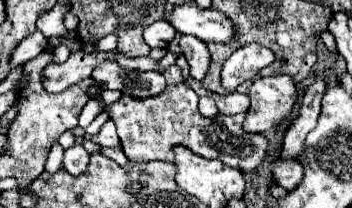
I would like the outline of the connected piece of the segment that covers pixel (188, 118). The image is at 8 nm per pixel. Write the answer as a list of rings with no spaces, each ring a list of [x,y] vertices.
[[[185,83],[169,85],[161,95],[151,99],[131,99],[121,95],[117,103],[105,105],[101,111],[107,111],[109,119],[115,123],[123,153],[129,161],[175,161],[171,149],[175,145],[185,145],[205,159],[219,159],[229,167],[249,173],[261,165],[267,155],[267,137],[245,133],[241,127],[243,115],[203,117],[197,109],[197,93]]]

